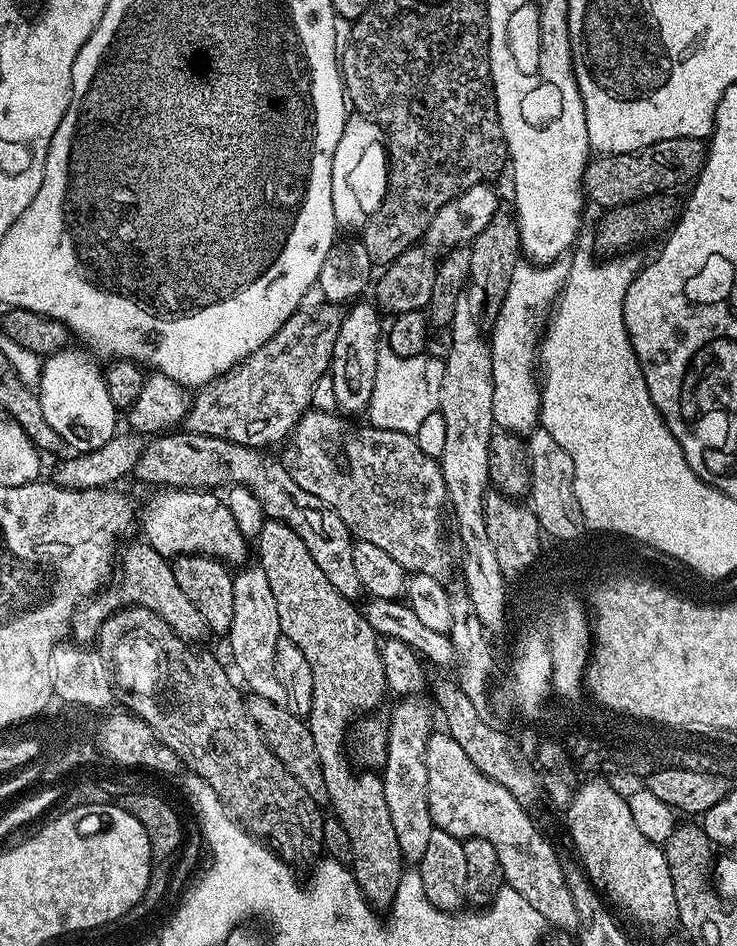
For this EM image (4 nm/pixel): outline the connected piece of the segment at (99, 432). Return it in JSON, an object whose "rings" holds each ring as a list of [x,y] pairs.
{"rings":[[[61,350],[49,355],[40,372],[40,414],[43,423],[57,432],[65,445],[79,450],[97,448],[117,435],[116,404],[108,393],[109,381],[96,369],[96,364],[84,352]]]}

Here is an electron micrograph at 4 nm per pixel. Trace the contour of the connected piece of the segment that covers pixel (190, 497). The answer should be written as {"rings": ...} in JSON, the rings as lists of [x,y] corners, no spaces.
{"rings":[[[157,489],[144,504],[141,505],[138,520],[140,526],[148,530],[146,534],[149,544],[164,558],[171,558],[191,552],[214,552],[218,546],[224,546],[228,552],[239,550],[243,535],[238,532],[225,534],[223,524],[215,518],[217,498],[206,490],[189,489]]]}

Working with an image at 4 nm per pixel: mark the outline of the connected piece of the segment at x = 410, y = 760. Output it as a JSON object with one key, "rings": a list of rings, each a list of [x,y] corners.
{"rings":[[[408,698],[393,707],[389,717],[387,762],[383,766],[384,792],[390,816],[395,823],[405,822],[407,830],[416,838],[427,841],[430,813],[426,808],[428,767],[422,757],[425,741],[432,733],[427,706]]]}

